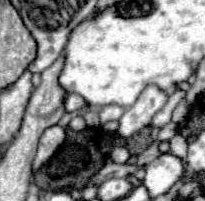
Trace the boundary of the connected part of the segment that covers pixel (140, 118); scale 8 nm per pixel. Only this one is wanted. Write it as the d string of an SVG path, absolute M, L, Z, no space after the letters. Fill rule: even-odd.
M150 85L142 91L142 95L138 97L138 101L126 109L126 113L120 117L120 125L116 129L116 135L122 139L132 137L134 133L142 131L144 127L150 125L152 117L164 107L168 95L164 91L160 91L158 87Z

